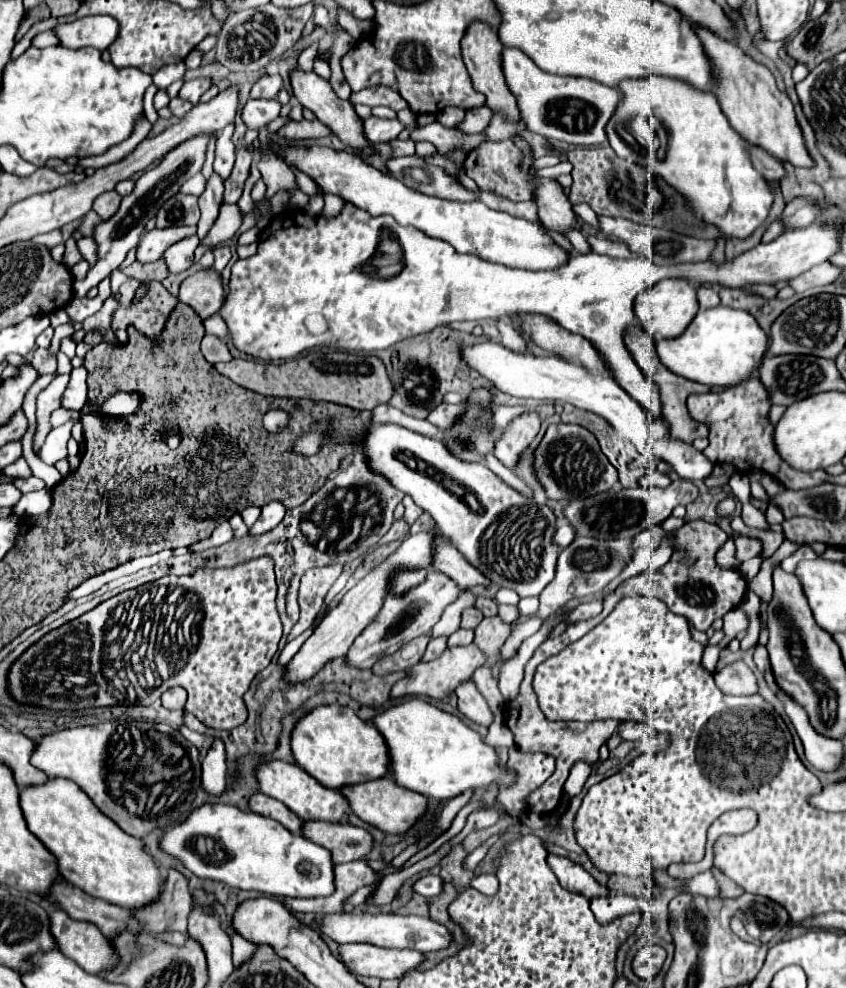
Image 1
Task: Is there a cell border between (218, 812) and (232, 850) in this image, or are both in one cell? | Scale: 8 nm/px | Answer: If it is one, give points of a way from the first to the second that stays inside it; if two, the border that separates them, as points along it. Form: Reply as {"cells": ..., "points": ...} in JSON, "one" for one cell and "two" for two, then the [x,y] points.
{"cells":"one","points":[[227,834]]}

